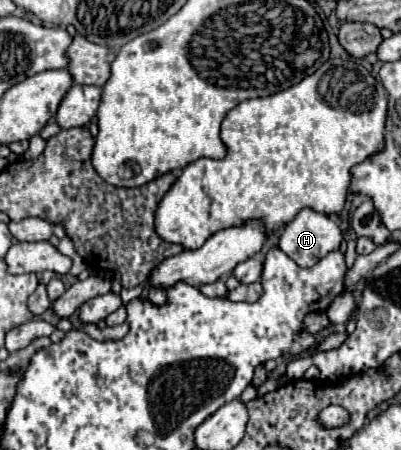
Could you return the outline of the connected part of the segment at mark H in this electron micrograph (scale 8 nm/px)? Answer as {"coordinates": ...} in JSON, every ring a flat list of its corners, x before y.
{"coordinates":[[304,208,290,224,286,224,278,246,298,266,314,266,328,252,338,250,340,242,342,232,338,224,324,214]]}

